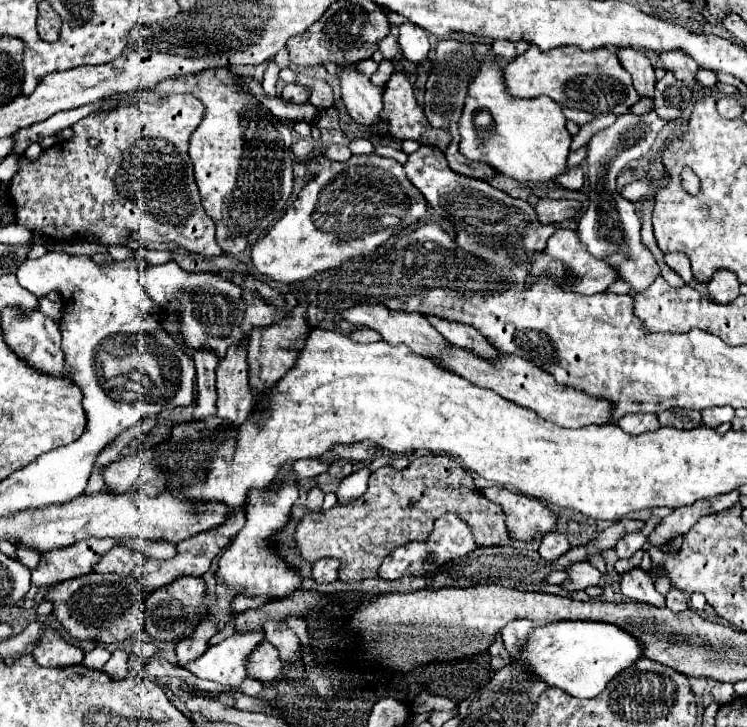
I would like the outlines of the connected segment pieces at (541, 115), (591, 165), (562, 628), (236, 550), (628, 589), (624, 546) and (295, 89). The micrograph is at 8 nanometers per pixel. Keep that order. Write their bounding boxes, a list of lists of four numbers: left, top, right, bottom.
[[459,60,571,184],[579,114,665,292],[515,620,645,698],[219,464,301,598],[619,566,665,608],[615,530,647,558],[281,84,311,104]]

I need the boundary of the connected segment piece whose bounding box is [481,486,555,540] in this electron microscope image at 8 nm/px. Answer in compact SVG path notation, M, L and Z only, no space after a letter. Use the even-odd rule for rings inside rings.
M487 486L481 488L481 492L503 508L507 514L507 528L515 540L531 540L537 532L547 534L555 530L555 514L539 500L503 486Z

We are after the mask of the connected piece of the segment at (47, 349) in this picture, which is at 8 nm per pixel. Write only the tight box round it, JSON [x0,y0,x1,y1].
[1,308,67,378]

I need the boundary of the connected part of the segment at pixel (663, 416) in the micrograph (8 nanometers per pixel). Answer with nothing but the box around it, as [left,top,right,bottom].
[659,408,701,430]

